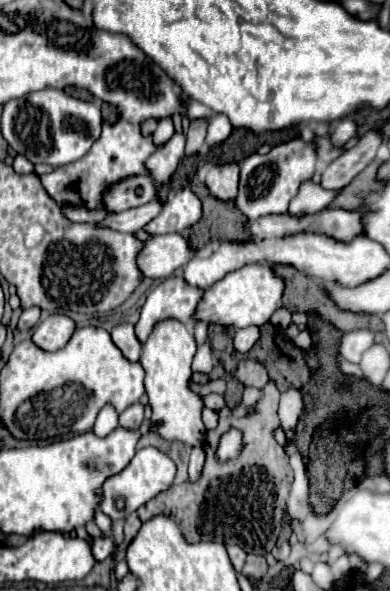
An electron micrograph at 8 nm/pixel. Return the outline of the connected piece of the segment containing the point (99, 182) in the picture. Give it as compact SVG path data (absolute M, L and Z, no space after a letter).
M119 118L115 124L103 124L101 138L93 144L91 152L77 160L75 164L67 164L63 168L55 168L51 174L41 174L41 186L49 192L49 196L59 204L73 204L73 206L87 206L91 210L101 208L101 196L107 186L115 184L115 180L123 180L133 174L147 174L143 162L157 150L151 138L141 134L139 124L131 124L129 120Z

